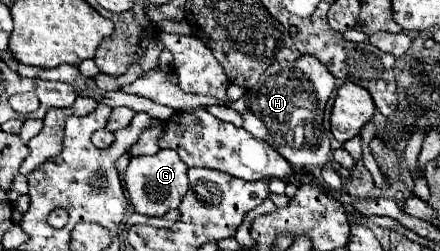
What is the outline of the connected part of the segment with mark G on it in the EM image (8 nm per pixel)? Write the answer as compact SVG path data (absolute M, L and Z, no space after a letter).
M160 149L156 155L130 157L130 165L124 173L124 183L134 209L146 217L162 217L170 209L178 209L182 197L188 191L186 171L186 163L172 149Z

